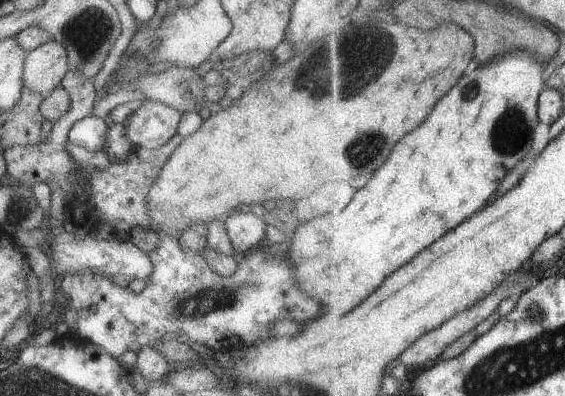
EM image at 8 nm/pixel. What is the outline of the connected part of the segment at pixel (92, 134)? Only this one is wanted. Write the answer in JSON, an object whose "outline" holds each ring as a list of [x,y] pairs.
{"outline":[[[90,115],[74,122],[66,136],[73,145],[88,149],[92,153],[101,153],[108,126],[107,120]]]}

